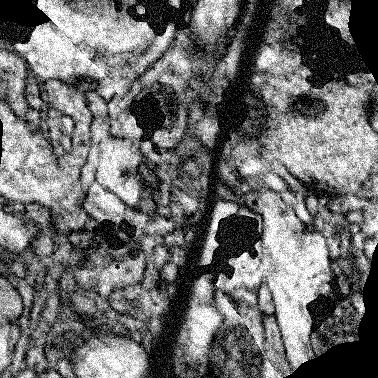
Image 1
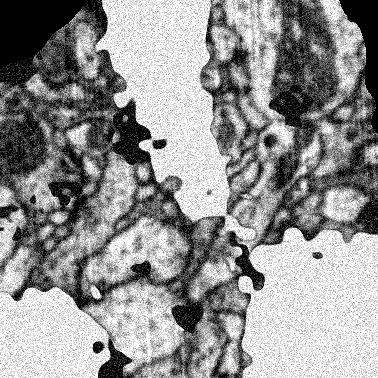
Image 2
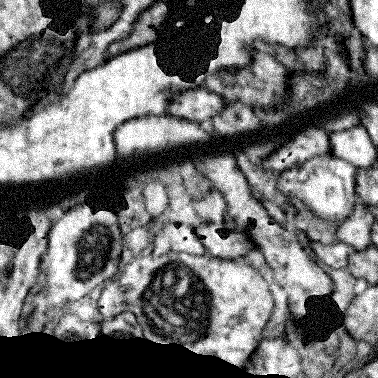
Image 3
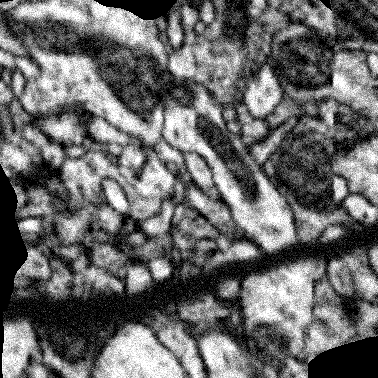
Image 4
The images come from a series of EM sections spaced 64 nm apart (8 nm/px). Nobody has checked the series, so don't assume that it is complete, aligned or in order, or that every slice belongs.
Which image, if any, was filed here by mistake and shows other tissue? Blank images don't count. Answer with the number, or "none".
3

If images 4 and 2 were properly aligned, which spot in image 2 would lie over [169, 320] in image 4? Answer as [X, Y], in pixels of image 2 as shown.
[41, 244]

